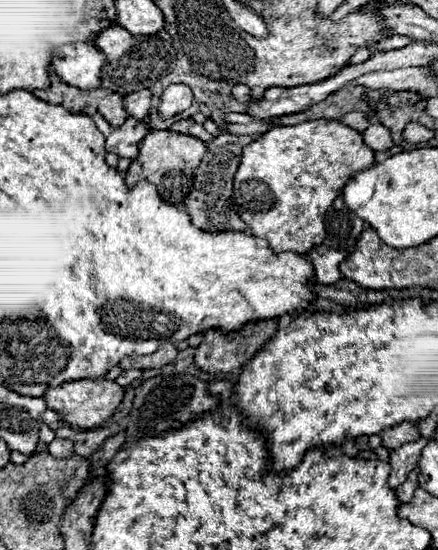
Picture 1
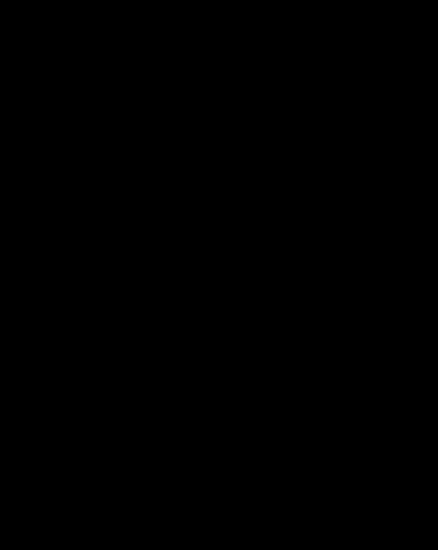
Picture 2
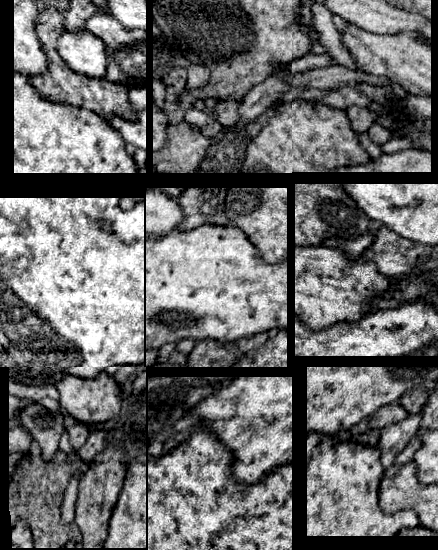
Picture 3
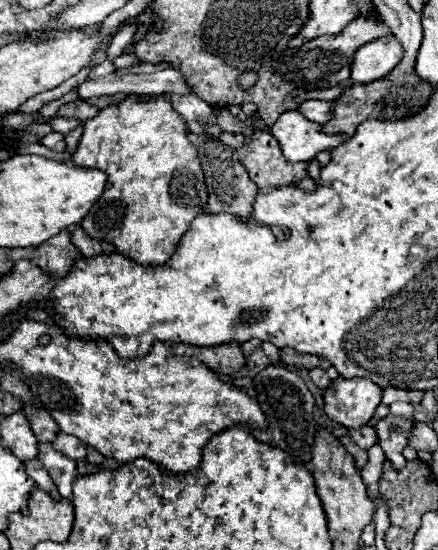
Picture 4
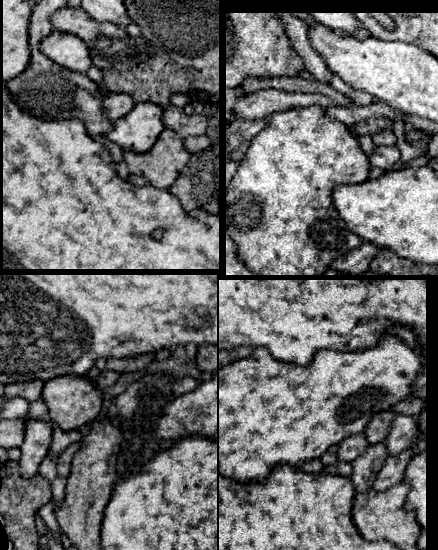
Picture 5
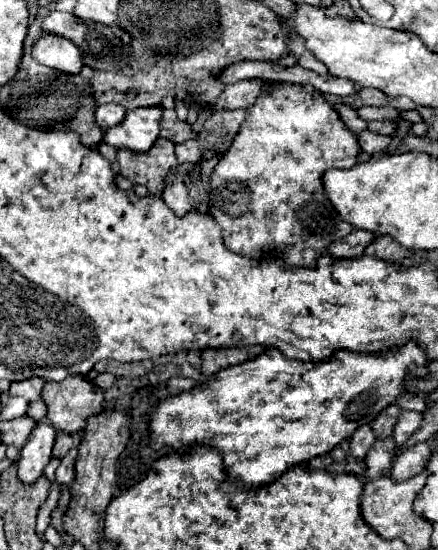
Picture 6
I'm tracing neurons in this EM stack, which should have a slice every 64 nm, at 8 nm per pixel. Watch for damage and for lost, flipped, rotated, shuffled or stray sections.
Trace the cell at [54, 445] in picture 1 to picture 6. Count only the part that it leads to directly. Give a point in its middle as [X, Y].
[65, 442]

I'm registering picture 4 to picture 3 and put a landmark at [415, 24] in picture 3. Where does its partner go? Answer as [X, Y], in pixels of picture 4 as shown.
[9, 39]

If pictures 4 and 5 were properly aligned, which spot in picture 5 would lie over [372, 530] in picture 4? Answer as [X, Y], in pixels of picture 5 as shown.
[55, 534]

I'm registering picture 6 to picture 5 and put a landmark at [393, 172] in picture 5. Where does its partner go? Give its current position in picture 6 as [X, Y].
[386, 159]

